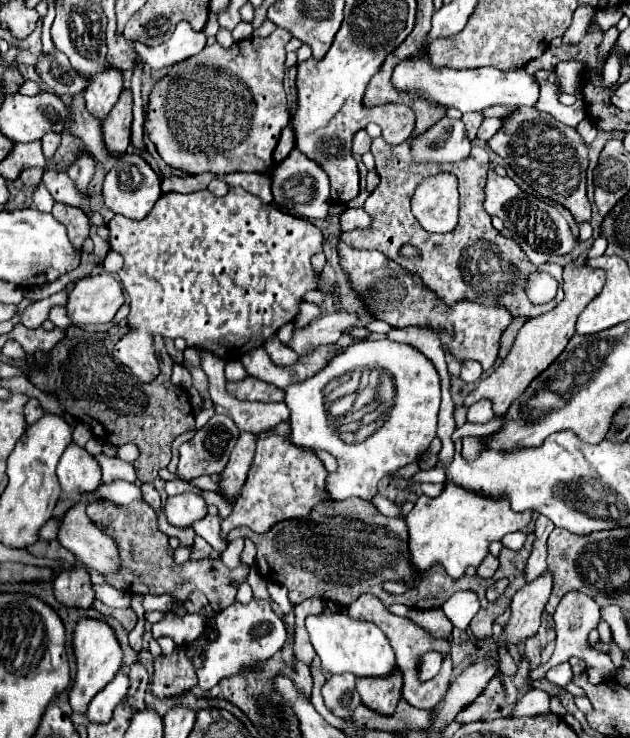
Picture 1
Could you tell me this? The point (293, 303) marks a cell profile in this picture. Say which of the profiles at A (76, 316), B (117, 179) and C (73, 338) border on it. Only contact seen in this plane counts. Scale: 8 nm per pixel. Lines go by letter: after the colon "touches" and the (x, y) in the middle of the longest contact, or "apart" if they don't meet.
A: touches (121, 287)
B: touches (144, 217)
C: touches (128, 368)

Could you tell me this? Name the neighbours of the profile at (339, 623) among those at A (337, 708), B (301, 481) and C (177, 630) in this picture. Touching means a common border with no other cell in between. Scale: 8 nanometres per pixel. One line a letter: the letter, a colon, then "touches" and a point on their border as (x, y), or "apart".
A: touches (343, 673)
B: apart
C: apart

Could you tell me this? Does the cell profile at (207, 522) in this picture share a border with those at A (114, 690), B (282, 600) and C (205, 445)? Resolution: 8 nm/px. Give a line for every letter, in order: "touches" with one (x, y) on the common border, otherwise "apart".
A: apart
B: apart
C: apart

